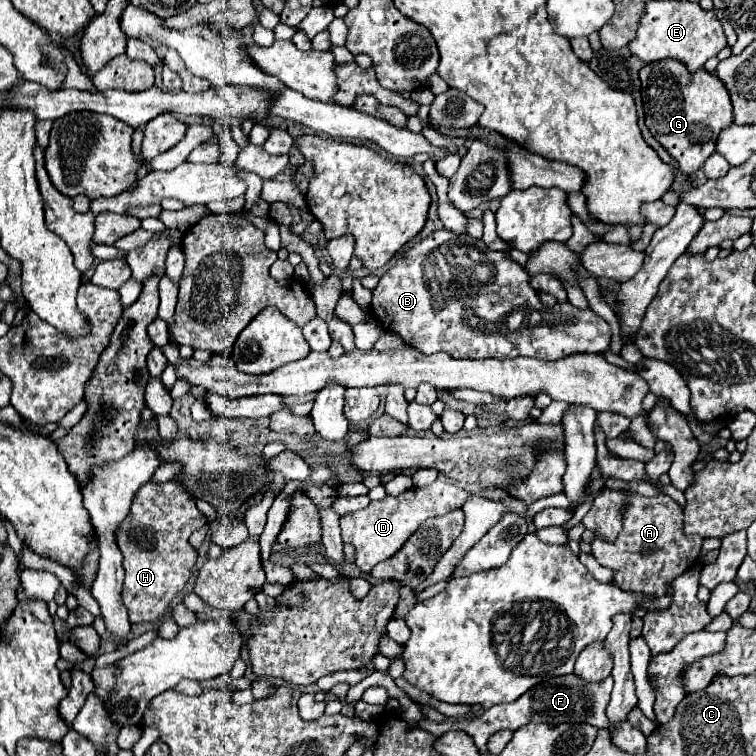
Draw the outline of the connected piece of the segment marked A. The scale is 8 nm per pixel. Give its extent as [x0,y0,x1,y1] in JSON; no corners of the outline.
[591,494,704,610]

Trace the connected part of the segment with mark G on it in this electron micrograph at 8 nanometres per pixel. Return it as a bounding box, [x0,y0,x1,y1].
[639,58,733,172]

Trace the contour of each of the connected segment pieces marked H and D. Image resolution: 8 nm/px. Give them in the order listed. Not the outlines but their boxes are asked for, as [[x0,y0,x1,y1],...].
[[115,482,207,624],[341,480,469,574]]

